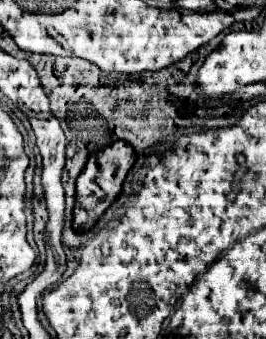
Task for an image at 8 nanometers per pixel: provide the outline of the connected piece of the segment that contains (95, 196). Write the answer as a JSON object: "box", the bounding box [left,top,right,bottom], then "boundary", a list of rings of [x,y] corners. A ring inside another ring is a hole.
{"box":[73,141,137,233],"boundary":[[[115,141],[107,149],[91,155],[83,173],[77,179],[77,201],[75,201],[73,225],[79,233],[89,231],[97,223],[97,219],[111,207],[111,203],[119,197],[119,193],[123,191],[123,181],[125,181],[127,173],[131,171],[135,157],[137,155],[135,155],[133,147],[125,141]]]}

